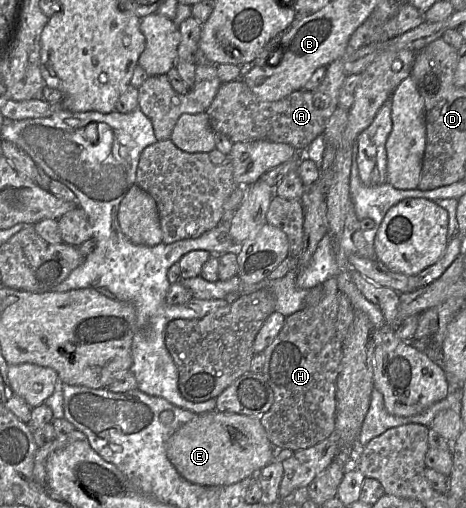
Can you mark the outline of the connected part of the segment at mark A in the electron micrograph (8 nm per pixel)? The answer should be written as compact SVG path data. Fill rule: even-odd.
M341 57L326 68L322 83L312 91L299 90L278 101L263 101L255 96L241 80L222 83L210 107L206 110L215 134L223 134L233 144L266 140L292 146L304 157L304 151L318 136L323 135L326 124L338 107L338 96L344 79L345 59Z

